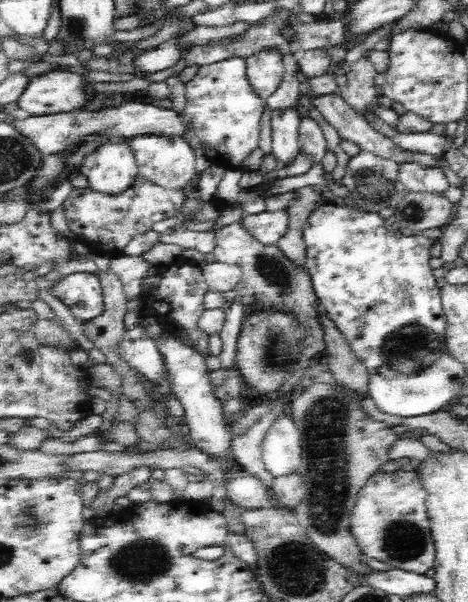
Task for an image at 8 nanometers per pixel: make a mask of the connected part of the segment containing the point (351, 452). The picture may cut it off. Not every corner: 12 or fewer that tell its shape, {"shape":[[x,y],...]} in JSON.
{"shape":[[330,380],[299,389],[292,511],[363,584],[351,514],[398,439]]}

